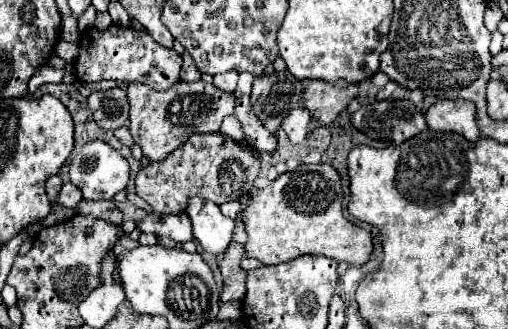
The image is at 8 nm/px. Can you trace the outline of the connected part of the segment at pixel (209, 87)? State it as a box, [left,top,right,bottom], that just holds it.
[127,80,237,160]

